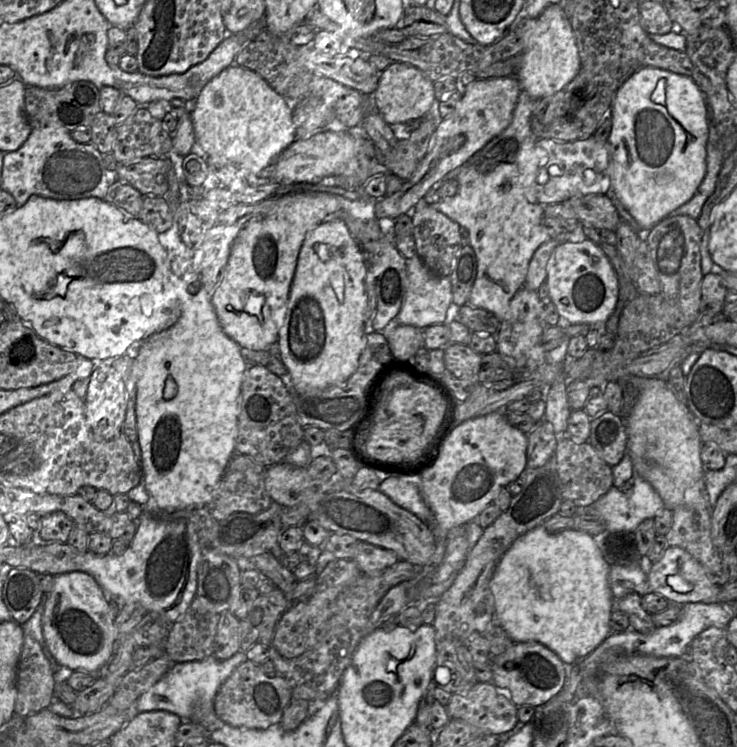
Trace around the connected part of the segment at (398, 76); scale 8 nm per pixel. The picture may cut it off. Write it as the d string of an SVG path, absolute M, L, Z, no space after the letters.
M394 61L380 73L378 86L372 96L374 108L389 124L412 122L432 111L434 87L431 81L418 68L403 62Z

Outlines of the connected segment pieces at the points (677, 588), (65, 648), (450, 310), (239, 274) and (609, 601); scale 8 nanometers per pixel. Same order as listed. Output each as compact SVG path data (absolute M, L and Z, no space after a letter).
M668 546L657 562L647 565L647 580L651 592L662 595L671 603L720 603L721 587L709 579L704 568L690 553L678 546Z
M72 570L53 576L53 587L46 594L42 615L42 633L45 643L60 667L72 671L96 671L112 658L116 647L115 610L107 601L107 593L88 573Z
M417 254L411 259L407 259L407 289L402 307L396 317L398 324L410 325L420 329L434 324L449 325L449 322L457 318L457 308L459 307L453 304L449 276L442 277L433 274Z
M298 191L268 199L272 199L270 209L243 224L211 295L225 334L239 346L252 350L264 350L277 342L299 251L307 233L325 219L338 217L335 214L338 211L362 221L376 219L372 198L349 200L324 191Z
M543 526L535 527L517 538L497 564L490 582L495 599L495 622L505 629L514 642L538 642L554 652L563 663L574 664L595 650L612 632L610 615L614 609L614 597L609 586L609 569L610 564L604 557L602 538L595 538L586 532L574 529L549 532Z

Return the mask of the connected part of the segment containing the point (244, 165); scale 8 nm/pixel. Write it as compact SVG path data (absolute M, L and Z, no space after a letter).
M233 66L219 74L202 102L196 106L201 150L211 164L233 164L240 170L257 171L275 159L295 141L294 110L265 79L254 71Z

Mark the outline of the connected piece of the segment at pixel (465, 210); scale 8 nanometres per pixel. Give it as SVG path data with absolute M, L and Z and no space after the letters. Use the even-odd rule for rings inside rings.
M521 90L517 101L511 123L461 166L456 178L459 185L456 194L429 204L467 230L469 245L477 260L476 279L467 304L493 313L499 321L507 313L515 293L524 286L533 254L550 239L542 226L546 205L537 200L537 177L544 167L540 167L535 152L535 143L539 139L530 127L535 100ZM488 151L503 151L514 155L514 160L500 163L486 173L467 166L476 165L479 156Z

